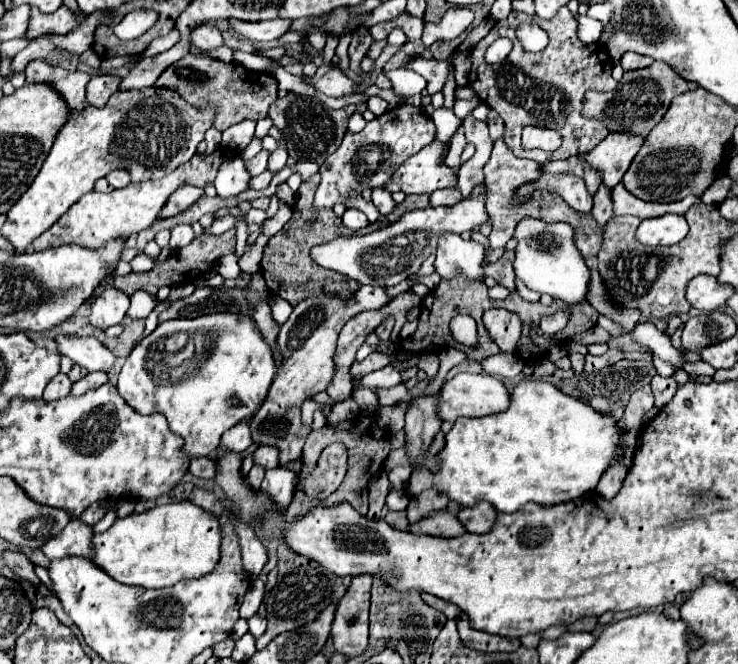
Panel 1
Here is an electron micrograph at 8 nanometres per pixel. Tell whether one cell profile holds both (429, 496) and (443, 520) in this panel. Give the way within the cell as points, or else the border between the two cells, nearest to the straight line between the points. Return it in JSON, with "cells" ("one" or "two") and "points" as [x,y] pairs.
{"cells":"two","points":[[411,524],[417,523],[418,521],[420,521],[420,519],[423,519],[424,517],[432,516],[434,513],[437,513],[438,511],[452,507]]}

